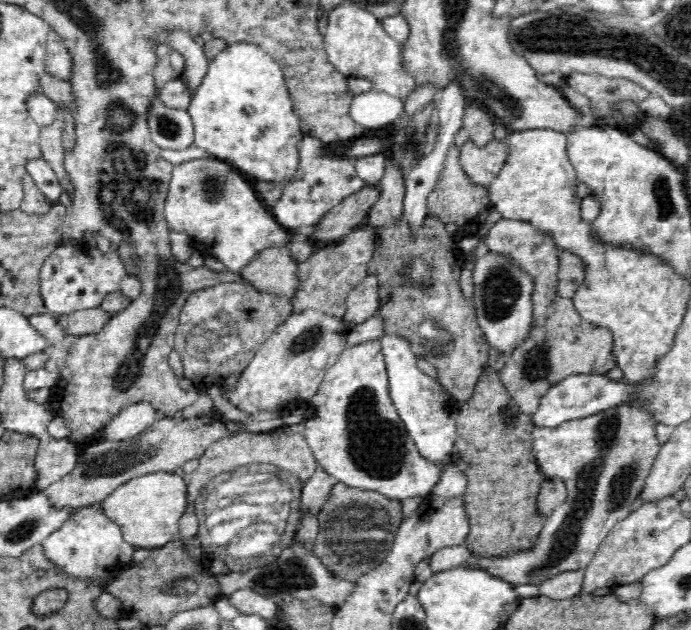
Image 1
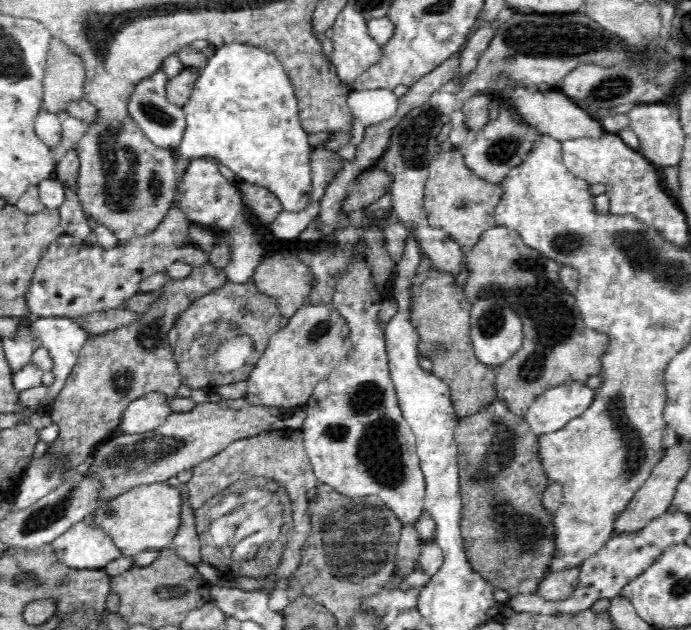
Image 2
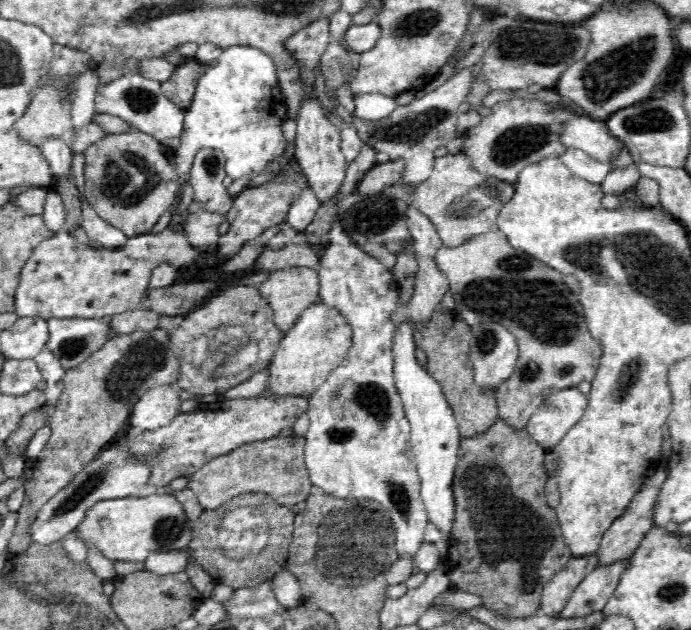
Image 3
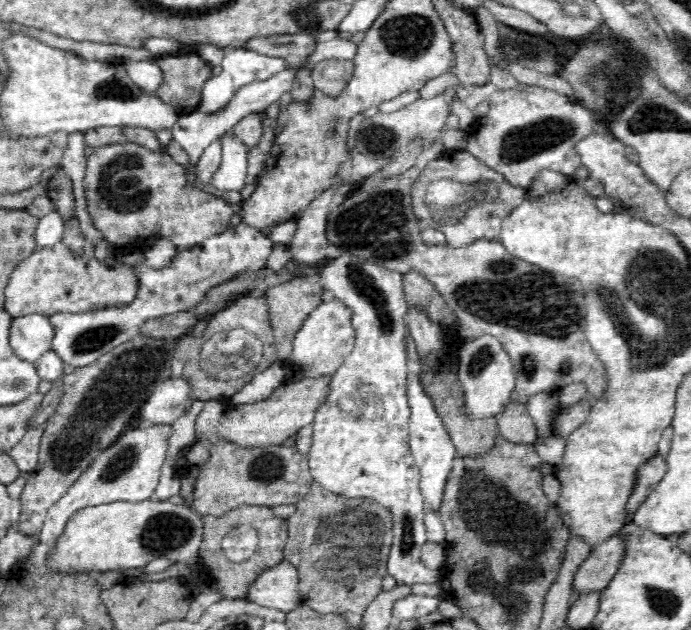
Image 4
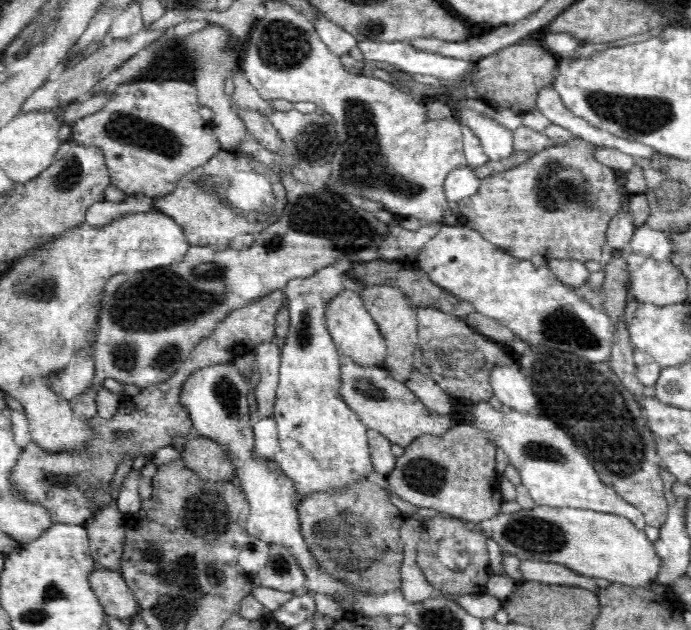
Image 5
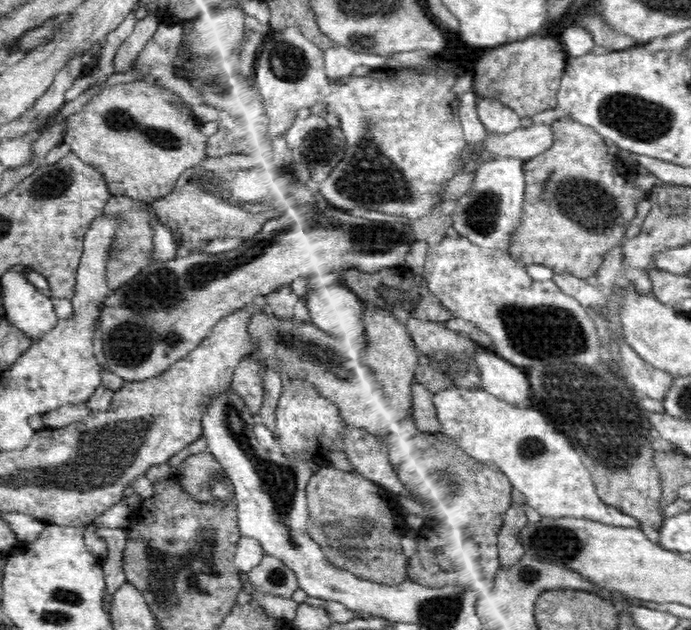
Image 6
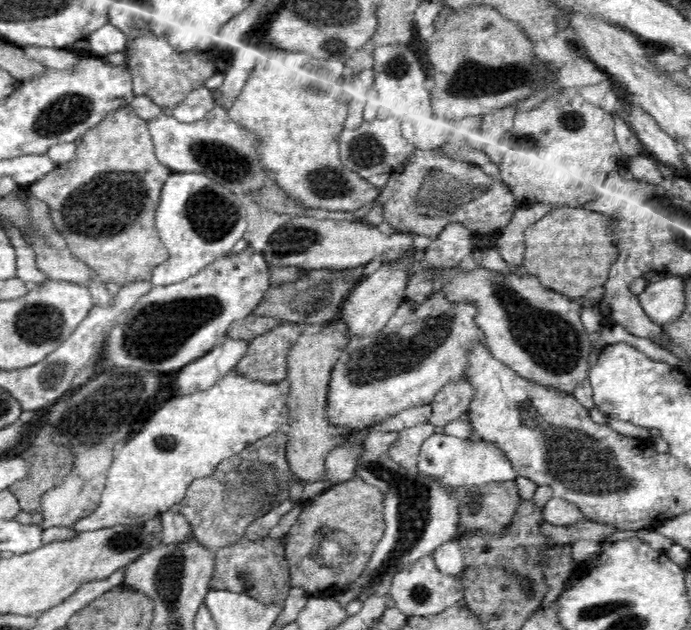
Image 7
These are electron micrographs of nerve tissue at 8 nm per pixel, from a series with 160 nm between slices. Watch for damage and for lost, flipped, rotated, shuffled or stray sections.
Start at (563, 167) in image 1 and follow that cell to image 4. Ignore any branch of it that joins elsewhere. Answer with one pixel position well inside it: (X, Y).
(651, 319)

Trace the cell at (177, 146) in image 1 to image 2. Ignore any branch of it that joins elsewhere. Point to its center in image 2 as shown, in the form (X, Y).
(164, 123)

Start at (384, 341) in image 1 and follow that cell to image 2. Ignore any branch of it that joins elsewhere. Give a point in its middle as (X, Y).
(456, 600)

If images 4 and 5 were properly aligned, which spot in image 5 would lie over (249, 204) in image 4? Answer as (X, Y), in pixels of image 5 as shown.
(441, 204)

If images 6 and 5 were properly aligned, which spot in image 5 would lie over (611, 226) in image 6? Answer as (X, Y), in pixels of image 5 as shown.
(609, 222)

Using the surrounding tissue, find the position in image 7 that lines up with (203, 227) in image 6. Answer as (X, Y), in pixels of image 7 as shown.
(488, 232)

